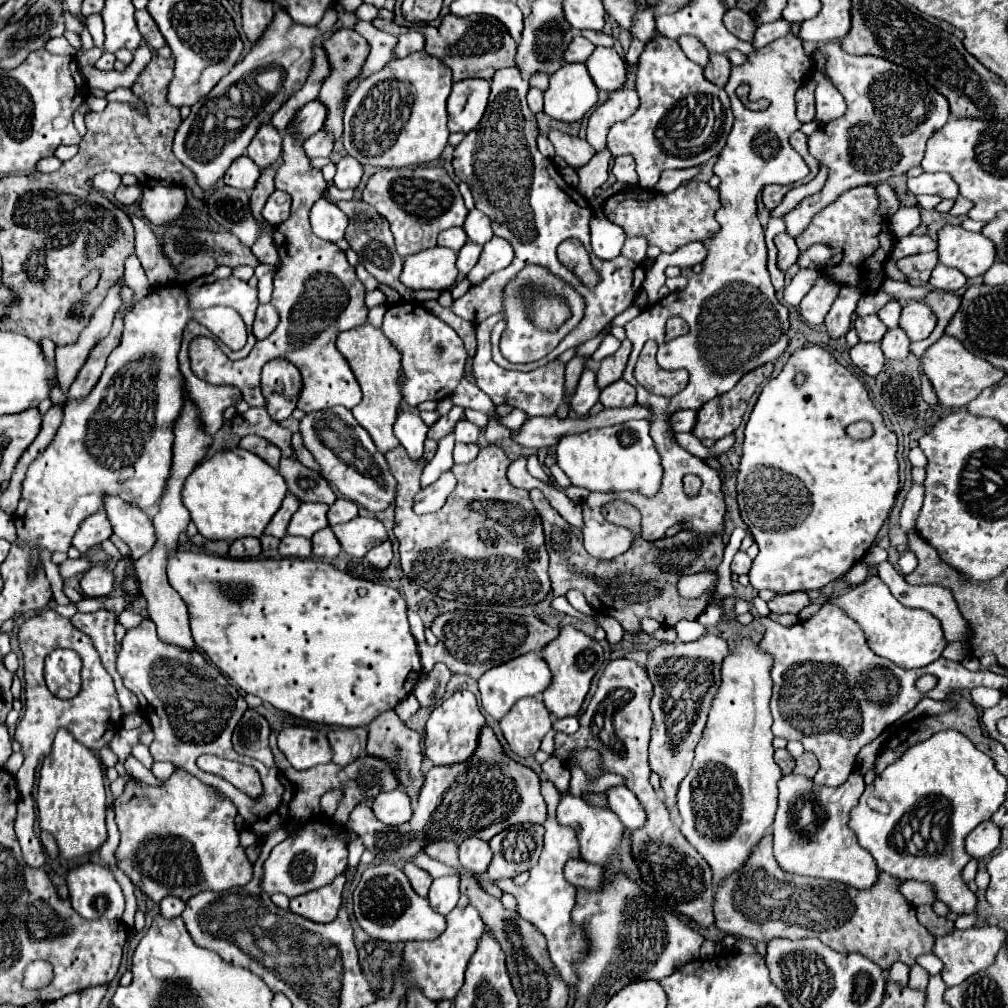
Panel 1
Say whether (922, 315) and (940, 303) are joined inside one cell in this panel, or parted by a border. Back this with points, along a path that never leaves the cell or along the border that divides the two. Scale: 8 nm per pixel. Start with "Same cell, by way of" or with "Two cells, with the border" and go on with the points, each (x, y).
Two cells, with the border (911, 343), (928, 338), (937, 324), (937, 316), (932, 312), (928, 304), (923, 301)

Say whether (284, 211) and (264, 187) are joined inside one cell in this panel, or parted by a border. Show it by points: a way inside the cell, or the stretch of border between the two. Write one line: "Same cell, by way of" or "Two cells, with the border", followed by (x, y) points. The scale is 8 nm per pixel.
Two cells, with the border (263, 221), (261, 215), (262, 208), (268, 201), (270, 194), (275, 192), (275, 189)

